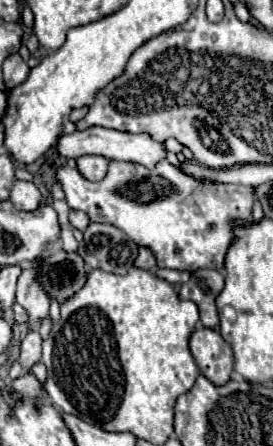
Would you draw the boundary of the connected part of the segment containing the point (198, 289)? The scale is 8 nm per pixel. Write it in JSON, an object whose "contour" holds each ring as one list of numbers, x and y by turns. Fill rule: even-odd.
{"contour":[[197,269,191,279,179,287,179,297,195,301,201,313,201,325,209,329,219,327,219,311,215,305,217,293,223,289,223,273,215,269]]}

